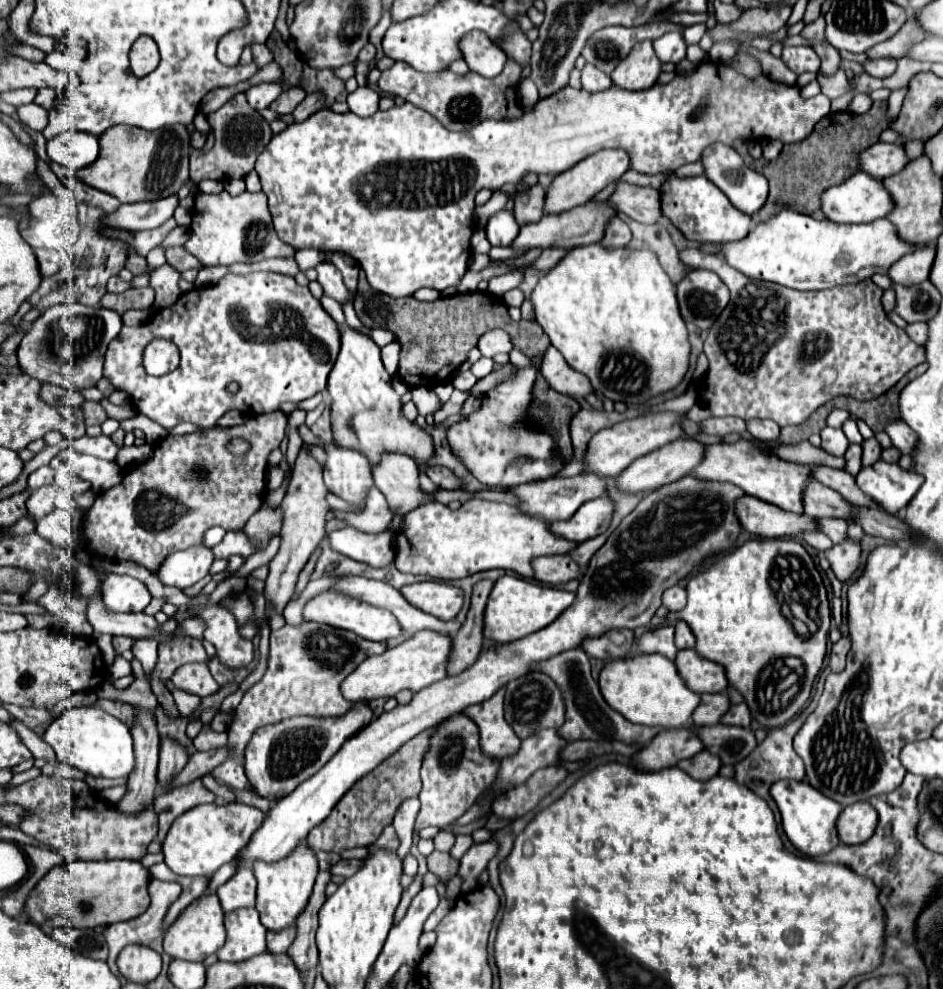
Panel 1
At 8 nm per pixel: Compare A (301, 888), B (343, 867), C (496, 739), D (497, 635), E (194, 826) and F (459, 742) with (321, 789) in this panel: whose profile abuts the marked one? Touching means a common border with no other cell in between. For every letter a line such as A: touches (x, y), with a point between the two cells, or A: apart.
A: touches (277, 859)
B: apart
C: touches (484, 700)
D: touches (539, 629)
E: touches (252, 835)
F: touches (450, 716)

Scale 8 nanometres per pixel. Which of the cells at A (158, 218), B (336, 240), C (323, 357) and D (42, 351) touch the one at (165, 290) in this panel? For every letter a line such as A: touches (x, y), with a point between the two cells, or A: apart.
A: apart
B: apart
C: touches (169, 305)
D: apart

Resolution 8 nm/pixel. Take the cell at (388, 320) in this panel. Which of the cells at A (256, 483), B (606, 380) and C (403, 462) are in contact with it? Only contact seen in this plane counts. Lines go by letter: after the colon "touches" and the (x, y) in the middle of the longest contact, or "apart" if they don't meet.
A: apart
B: touches (544, 331)
C: apart

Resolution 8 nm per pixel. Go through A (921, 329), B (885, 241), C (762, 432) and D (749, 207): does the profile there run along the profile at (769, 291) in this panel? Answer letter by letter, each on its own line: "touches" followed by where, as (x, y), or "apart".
A: touches (912, 339)
B: touches (785, 285)
C: touches (765, 419)
D: apart

